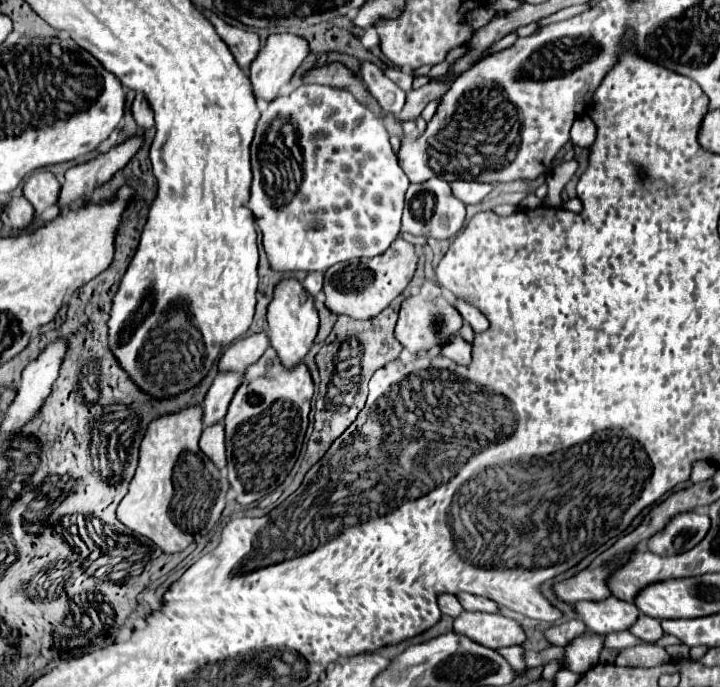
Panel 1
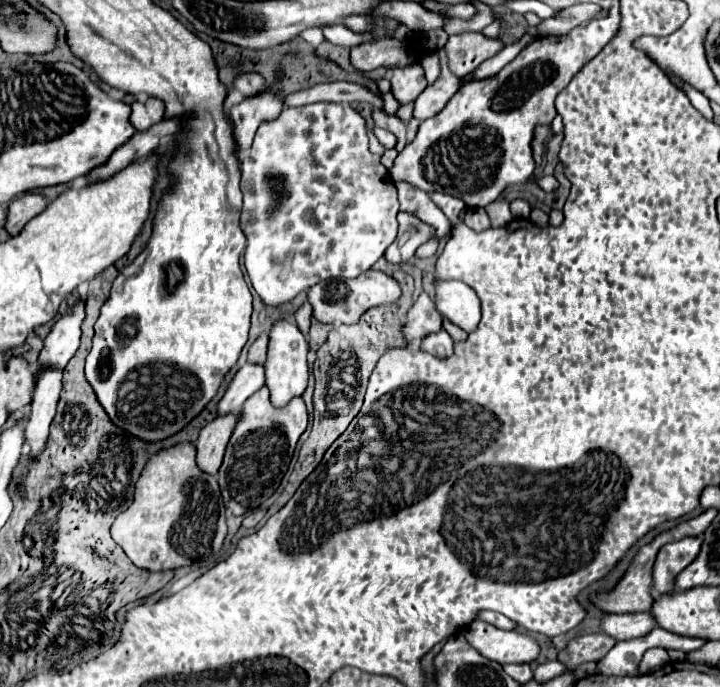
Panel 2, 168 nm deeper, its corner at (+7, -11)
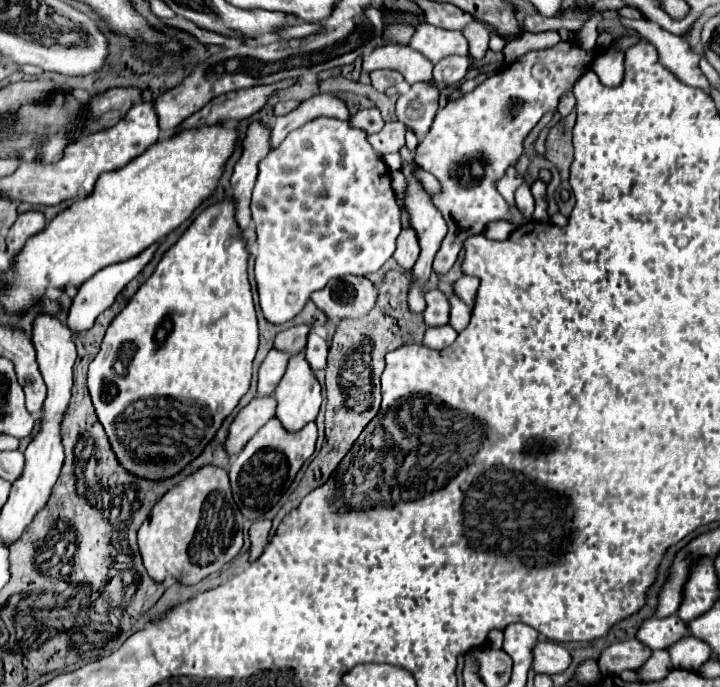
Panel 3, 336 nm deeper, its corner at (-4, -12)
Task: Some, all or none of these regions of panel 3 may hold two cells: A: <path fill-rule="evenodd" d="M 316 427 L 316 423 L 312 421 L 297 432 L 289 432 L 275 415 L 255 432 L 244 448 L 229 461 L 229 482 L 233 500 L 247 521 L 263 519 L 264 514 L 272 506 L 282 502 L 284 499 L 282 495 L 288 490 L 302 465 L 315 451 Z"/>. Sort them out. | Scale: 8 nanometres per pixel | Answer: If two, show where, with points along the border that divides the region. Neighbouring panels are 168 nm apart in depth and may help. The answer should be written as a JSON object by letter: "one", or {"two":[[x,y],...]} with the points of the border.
{"A":"one"}

